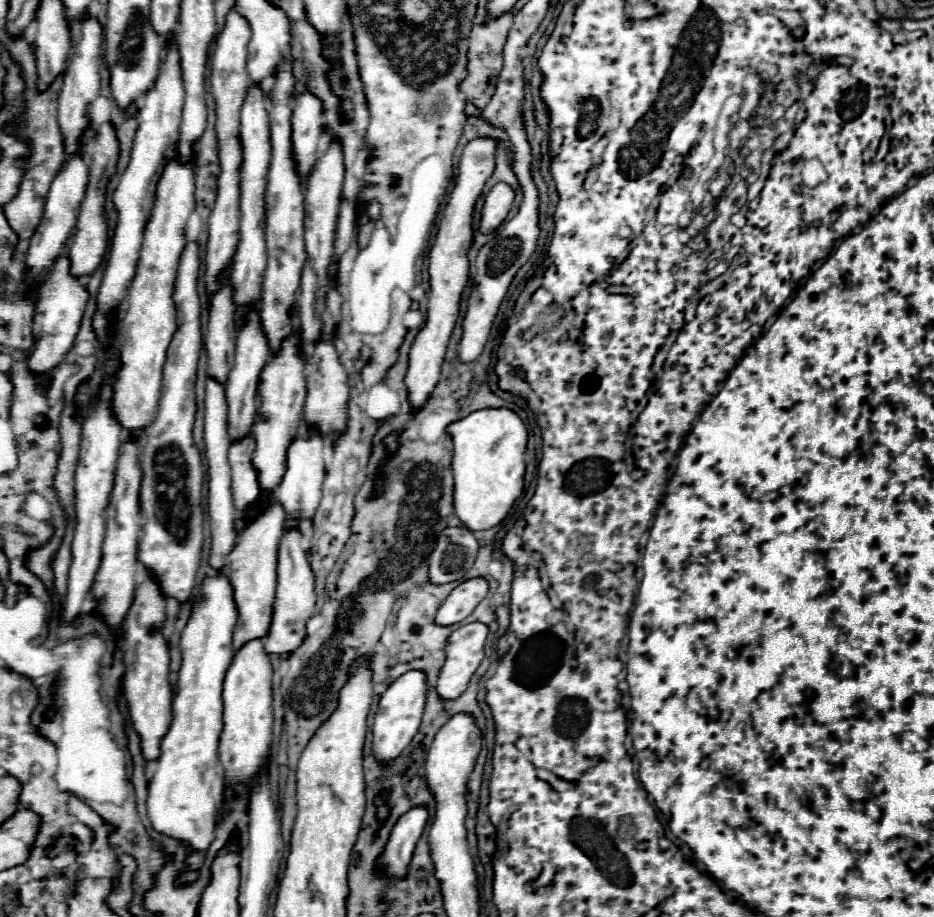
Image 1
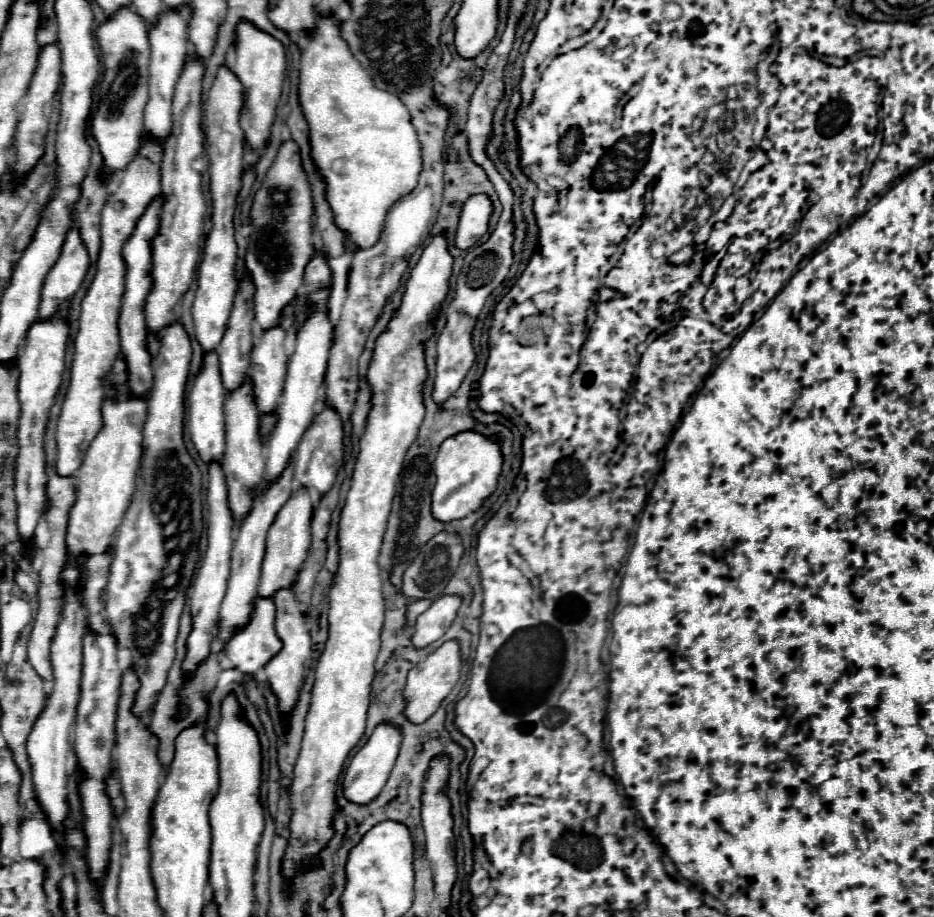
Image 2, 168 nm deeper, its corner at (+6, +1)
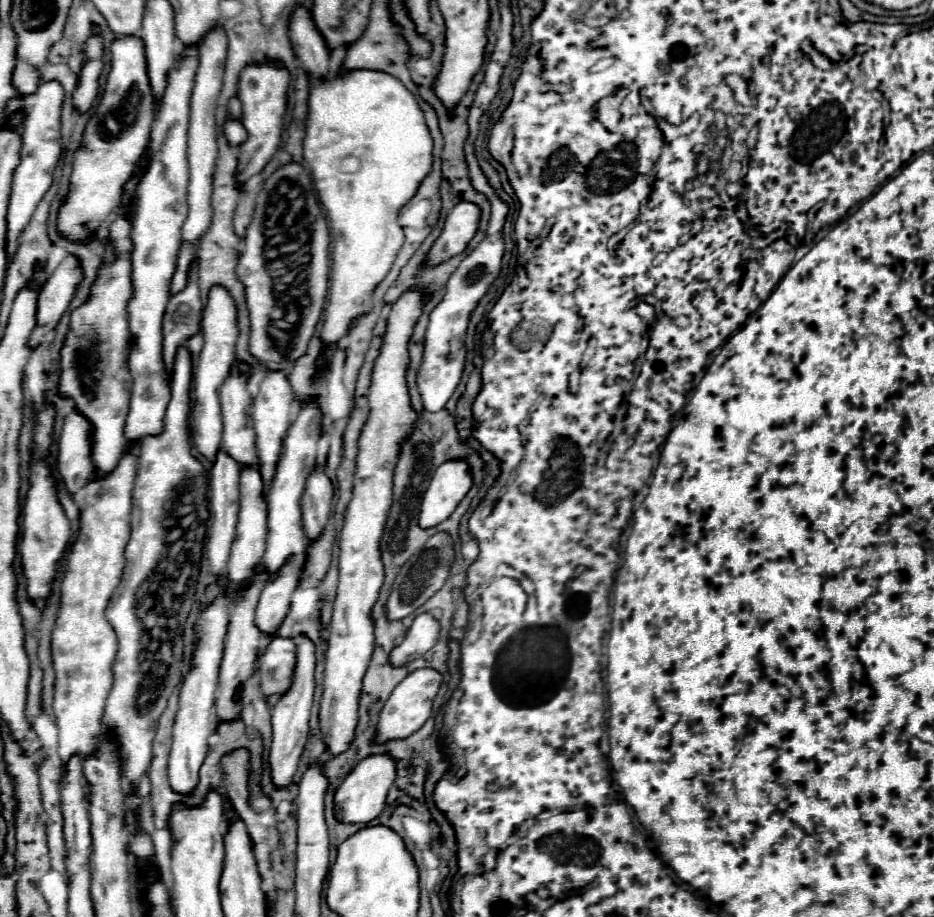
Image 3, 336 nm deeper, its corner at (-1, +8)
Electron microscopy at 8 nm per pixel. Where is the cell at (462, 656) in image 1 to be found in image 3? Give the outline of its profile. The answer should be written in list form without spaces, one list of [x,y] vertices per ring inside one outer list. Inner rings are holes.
[[[430,667],[416,669],[404,681],[400,681],[400,685],[392,691],[392,695],[388,697],[388,701],[380,713],[380,725],[378,725],[378,735],[376,735],[376,737],[380,737],[380,743],[386,739],[404,739],[404,737],[412,735],[414,731],[418,731],[432,713],[432,701],[434,701],[440,685],[442,685],[442,675]]]

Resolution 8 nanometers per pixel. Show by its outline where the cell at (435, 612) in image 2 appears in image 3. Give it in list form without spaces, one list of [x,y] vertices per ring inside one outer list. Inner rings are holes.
[[[420,613],[412,627],[408,629],[404,641],[392,649],[390,663],[392,665],[406,665],[412,659],[422,657],[428,649],[434,647],[434,643],[440,637],[440,623],[432,613]]]

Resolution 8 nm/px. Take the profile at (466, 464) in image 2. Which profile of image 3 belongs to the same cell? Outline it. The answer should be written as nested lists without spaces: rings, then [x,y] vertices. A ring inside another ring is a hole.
[[[448,459],[442,463],[424,495],[420,509],[420,527],[434,527],[448,519],[466,493],[472,489],[474,471],[466,459]]]

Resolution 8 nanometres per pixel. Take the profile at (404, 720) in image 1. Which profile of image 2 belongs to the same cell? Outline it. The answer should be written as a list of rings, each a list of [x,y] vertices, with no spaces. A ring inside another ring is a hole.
[[[391,724],[377,726],[373,736],[367,740],[367,744],[351,758],[351,764],[349,764],[345,778],[343,778],[343,796],[349,802],[361,804],[361,806],[373,802],[381,794],[383,786],[389,780],[389,774],[393,770],[399,746],[401,746],[401,732],[395,726],[391,726]]]

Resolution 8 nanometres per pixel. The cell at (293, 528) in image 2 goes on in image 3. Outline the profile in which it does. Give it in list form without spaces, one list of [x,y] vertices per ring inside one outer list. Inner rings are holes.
[[[290,555],[286,563],[278,569],[274,579],[270,579],[262,589],[256,607],[256,625],[262,633],[276,633],[276,629],[282,625],[290,609],[290,597],[298,587],[300,571],[302,571],[302,559],[298,561],[296,555]]]

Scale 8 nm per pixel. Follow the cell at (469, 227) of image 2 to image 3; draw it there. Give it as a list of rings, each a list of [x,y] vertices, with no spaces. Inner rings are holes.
[[[460,201],[446,219],[446,225],[442,229],[442,235],[436,239],[434,247],[428,253],[428,263],[436,265],[444,259],[450,259],[458,253],[462,253],[470,239],[478,231],[480,223],[480,207],[470,201]]]

